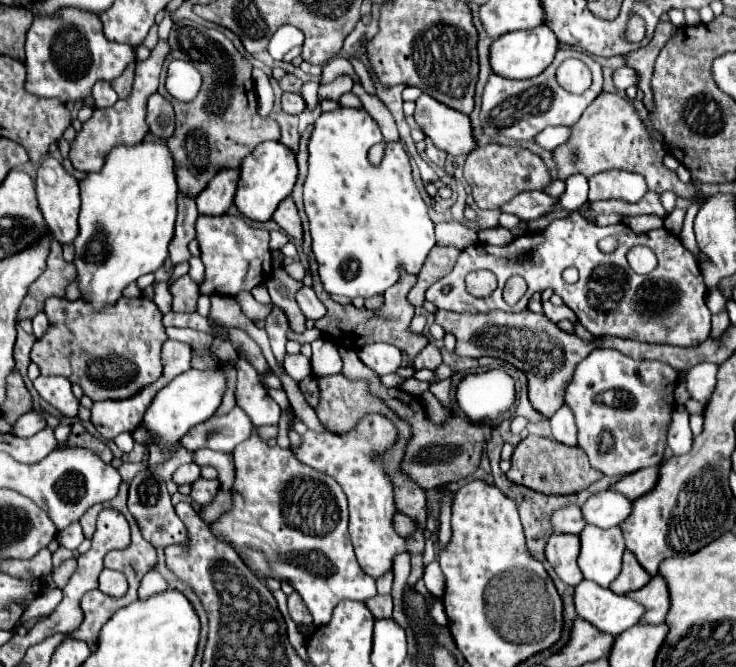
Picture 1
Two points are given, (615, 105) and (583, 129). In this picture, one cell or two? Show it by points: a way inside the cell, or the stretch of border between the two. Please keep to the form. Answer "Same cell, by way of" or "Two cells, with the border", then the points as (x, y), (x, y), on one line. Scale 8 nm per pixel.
Same cell, by way of (602, 119)

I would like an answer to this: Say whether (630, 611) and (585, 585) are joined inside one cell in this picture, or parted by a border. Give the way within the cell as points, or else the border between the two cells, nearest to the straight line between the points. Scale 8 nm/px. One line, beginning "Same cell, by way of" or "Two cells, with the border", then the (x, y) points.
Same cell, by way of (607, 597)

